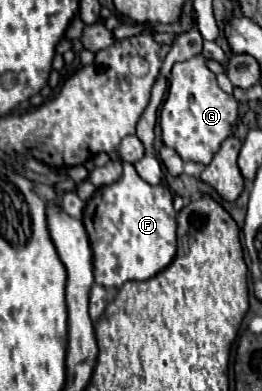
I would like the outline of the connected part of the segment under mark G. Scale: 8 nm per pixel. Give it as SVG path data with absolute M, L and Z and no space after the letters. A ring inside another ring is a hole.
M203 55L173 65L169 77L169 93L161 107L159 125L163 143L175 149L183 161L199 161L203 165L209 165L221 143L231 135L237 113L239 103L231 95L221 91L215 75L207 69Z

